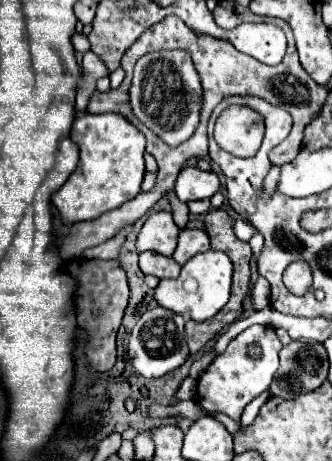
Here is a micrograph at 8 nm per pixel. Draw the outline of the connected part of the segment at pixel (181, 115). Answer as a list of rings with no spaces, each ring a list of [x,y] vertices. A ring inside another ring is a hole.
[[[184,51],[148,53],[140,57],[128,95],[134,115],[168,147],[178,147],[180,143],[188,141],[188,137],[192,137],[196,125],[200,123],[202,85],[192,65],[192,57],[188,57],[188,53]]]

